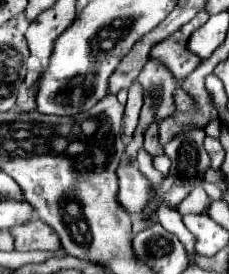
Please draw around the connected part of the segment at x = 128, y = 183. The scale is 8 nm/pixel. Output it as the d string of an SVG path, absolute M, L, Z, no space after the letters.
M125 158L117 168L117 176L119 176L119 202L129 214L139 214L151 196L149 180L139 172L137 166L129 166Z

